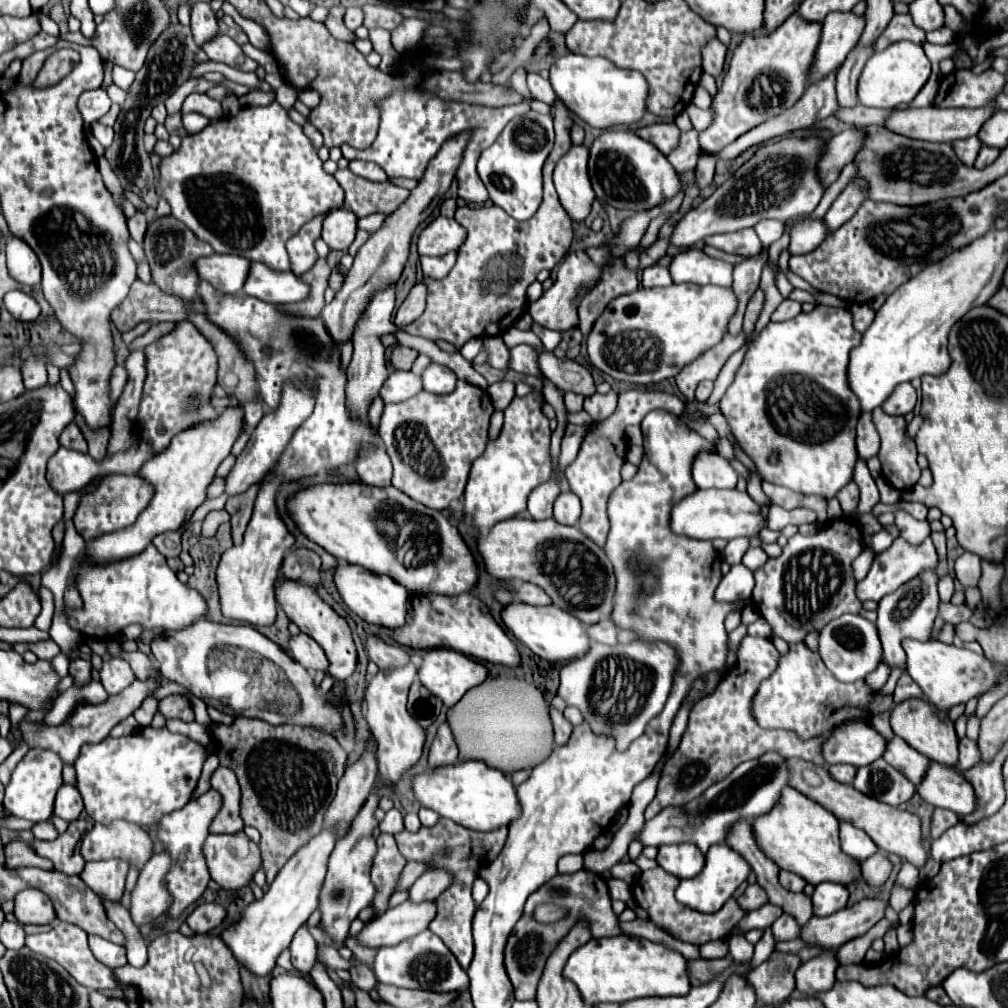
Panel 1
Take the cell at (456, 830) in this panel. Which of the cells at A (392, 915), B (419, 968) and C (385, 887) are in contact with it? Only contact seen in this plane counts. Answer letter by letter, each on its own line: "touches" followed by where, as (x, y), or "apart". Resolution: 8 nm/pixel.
A: touches (433, 916)
B: touches (448, 948)
C: touches (398, 849)

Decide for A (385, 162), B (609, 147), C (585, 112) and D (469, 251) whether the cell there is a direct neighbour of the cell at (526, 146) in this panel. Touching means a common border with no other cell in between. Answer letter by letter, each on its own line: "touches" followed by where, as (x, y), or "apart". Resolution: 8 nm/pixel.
A: touches (490, 145)
B: apart
C: apart
D: touches (542, 184)

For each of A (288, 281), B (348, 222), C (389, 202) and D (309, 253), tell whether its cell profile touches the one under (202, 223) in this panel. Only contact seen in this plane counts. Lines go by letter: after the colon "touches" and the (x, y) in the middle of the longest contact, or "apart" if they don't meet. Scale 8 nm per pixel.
A: touches (270, 267)
B: touches (333, 208)
C: touches (341, 187)
D: touches (294, 235)

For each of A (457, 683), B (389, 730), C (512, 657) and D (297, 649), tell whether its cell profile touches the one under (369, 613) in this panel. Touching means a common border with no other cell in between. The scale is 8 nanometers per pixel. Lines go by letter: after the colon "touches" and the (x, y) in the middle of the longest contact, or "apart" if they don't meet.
A: apart
B: apart
C: touches (407, 617)
D: apart

